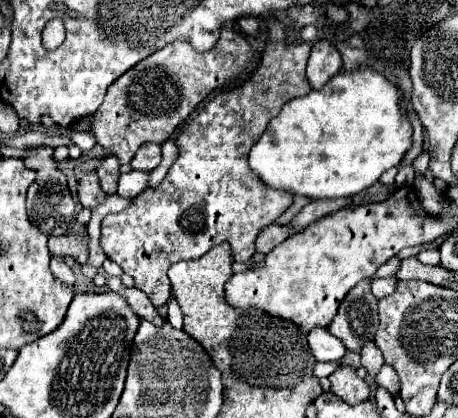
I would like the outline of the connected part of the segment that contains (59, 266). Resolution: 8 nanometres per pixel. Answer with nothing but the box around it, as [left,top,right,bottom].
[50,257,74,285]

